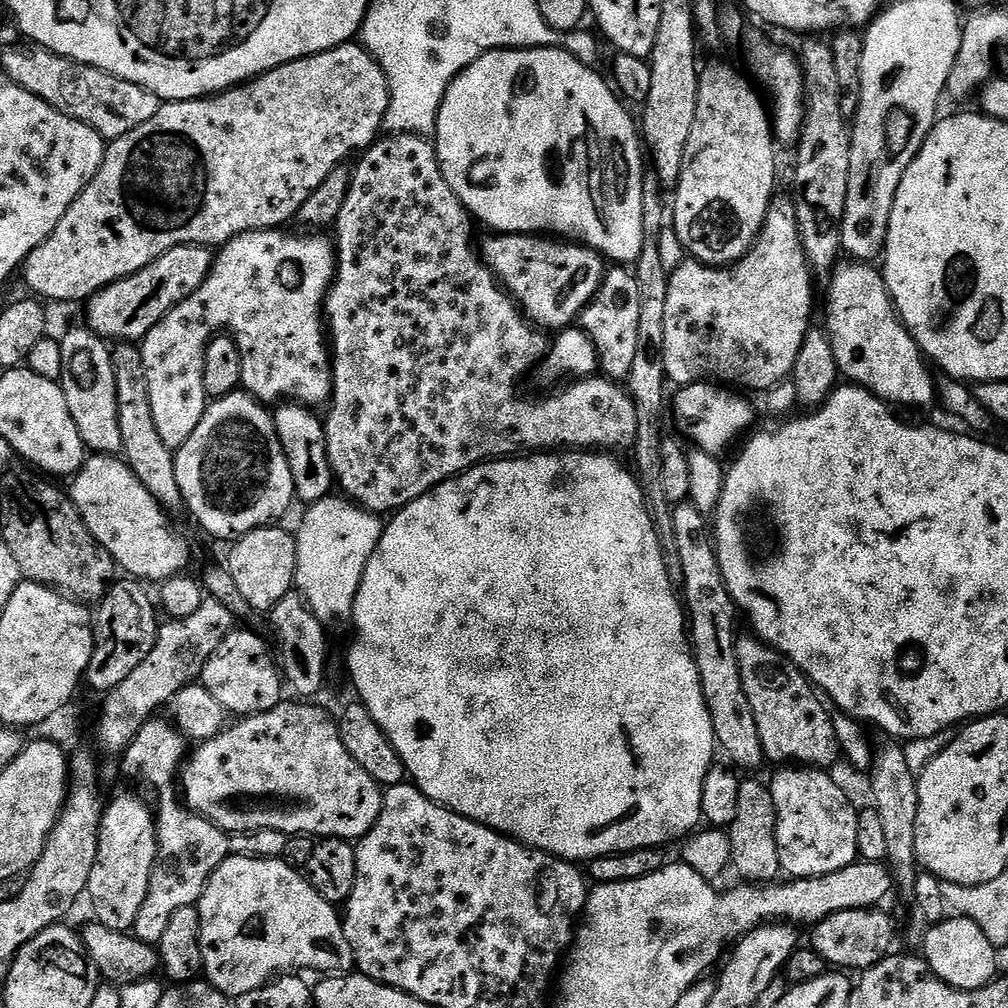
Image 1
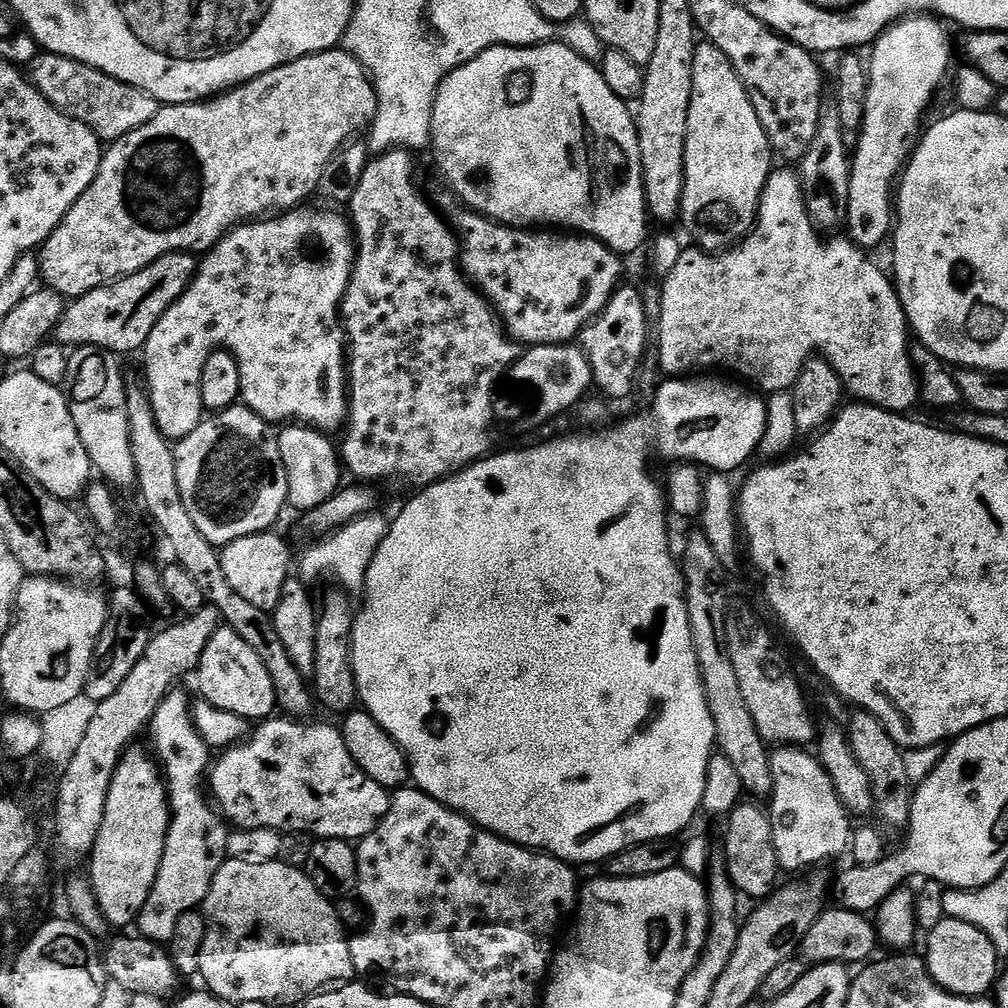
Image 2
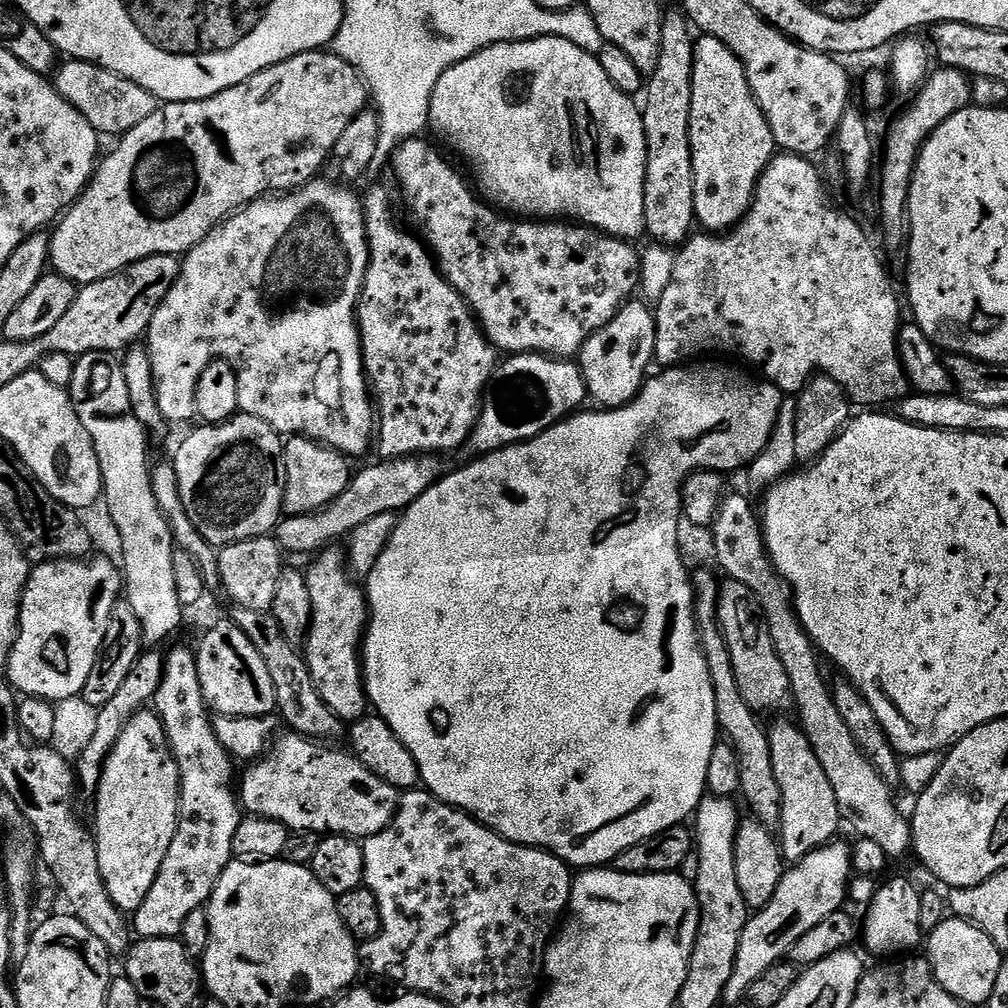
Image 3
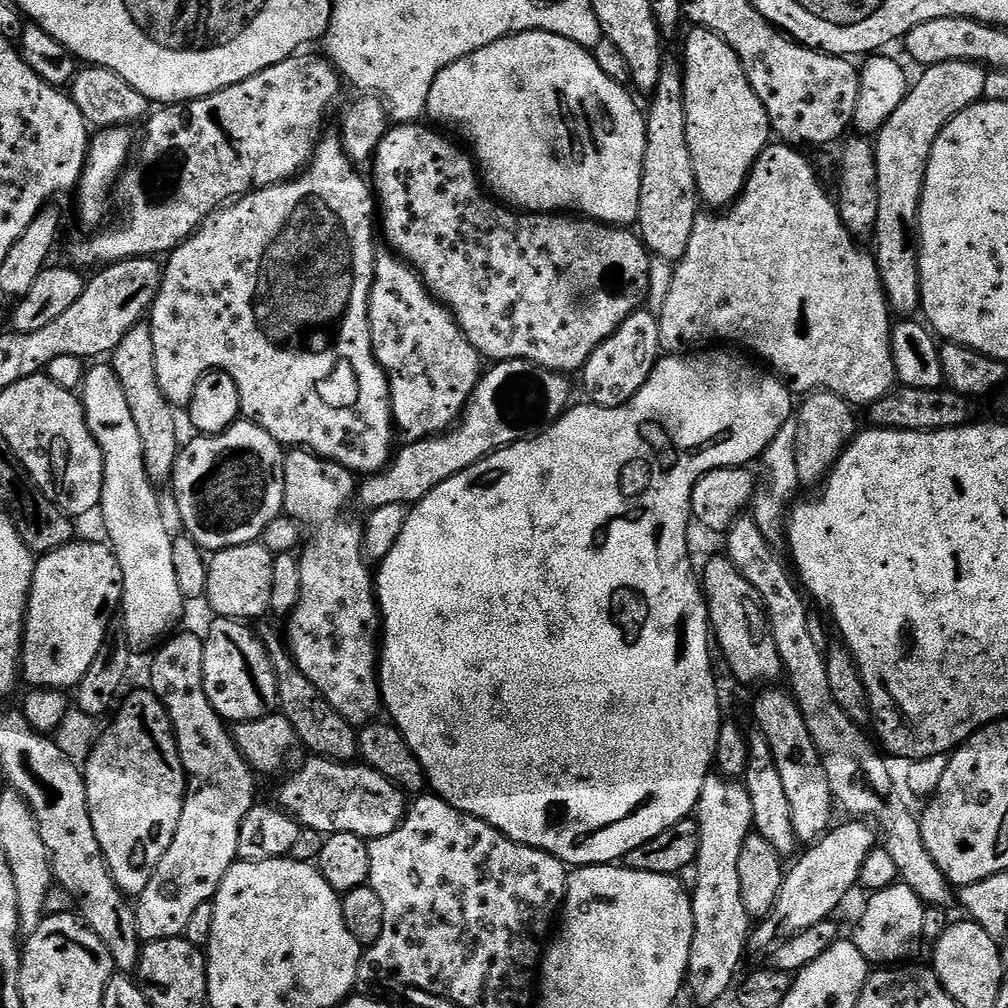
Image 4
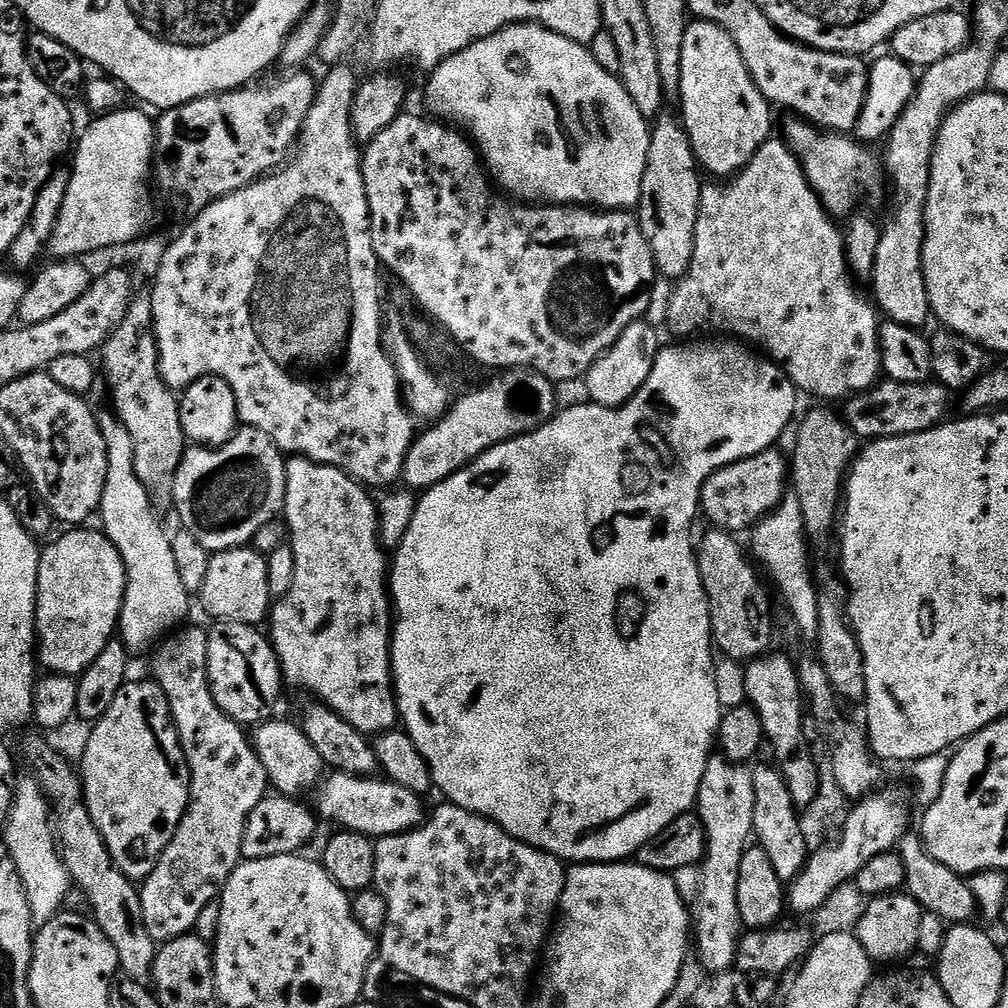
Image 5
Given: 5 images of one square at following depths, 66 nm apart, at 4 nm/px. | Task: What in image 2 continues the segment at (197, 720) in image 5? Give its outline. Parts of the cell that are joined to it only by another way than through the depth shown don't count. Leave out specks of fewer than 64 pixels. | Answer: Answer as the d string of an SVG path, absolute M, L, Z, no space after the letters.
M177 686L166 694L150 725L152 740L156 743L155 755L162 765L168 790L170 823L162 862L158 866L158 878L154 878L146 906L142 906L140 911L138 932L155 944L163 945L176 939L176 923L187 912L195 908L197 911L207 900L214 878L228 856L230 835L229 825L206 795L206 777L214 756L194 726L192 704L182 688Z

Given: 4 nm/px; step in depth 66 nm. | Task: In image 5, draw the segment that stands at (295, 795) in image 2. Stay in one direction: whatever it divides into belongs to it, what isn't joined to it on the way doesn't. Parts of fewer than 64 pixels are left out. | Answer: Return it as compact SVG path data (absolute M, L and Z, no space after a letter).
M333 771L331 775L319 785L315 793L315 796L317 795L315 807L318 809L321 821L333 820L341 829L379 838L402 834L412 828L418 828L426 819L426 808L424 812L423 804L425 801L422 796L412 793L404 786L392 783L387 778L351 776L337 771Z

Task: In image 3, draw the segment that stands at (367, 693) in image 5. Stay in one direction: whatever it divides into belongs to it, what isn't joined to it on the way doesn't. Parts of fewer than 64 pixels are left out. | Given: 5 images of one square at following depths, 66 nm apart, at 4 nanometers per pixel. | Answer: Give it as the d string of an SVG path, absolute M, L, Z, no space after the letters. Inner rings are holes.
M293 436L284 440L284 512L307 514L319 512L328 507L337 496L346 490L352 479L353 469L348 469L349 461L341 452L317 444L305 436ZM339 547L323 549L311 561L313 564L306 568L312 621L308 635L304 637L302 651L314 686L318 694L322 694L326 706L330 706L330 710L341 720L355 722L364 718L370 708L368 696L364 693L362 667L362 641L368 627L368 601L365 589L355 584L357 581L346 567L345 553L336 548Z

